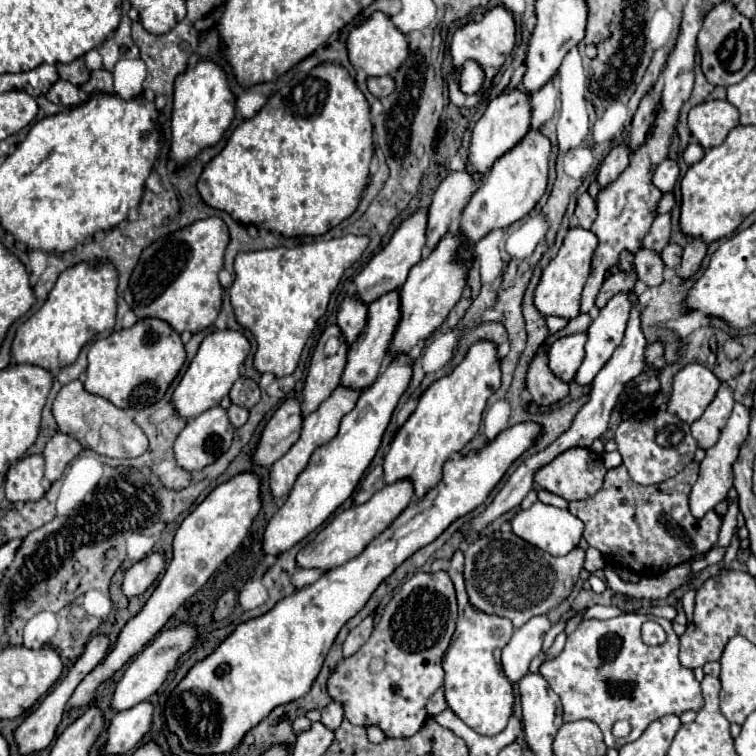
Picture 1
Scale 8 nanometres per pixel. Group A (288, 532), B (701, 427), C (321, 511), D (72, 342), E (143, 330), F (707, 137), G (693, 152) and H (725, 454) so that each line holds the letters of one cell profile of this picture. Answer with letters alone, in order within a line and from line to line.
A C
B
D
E
F
G
H

